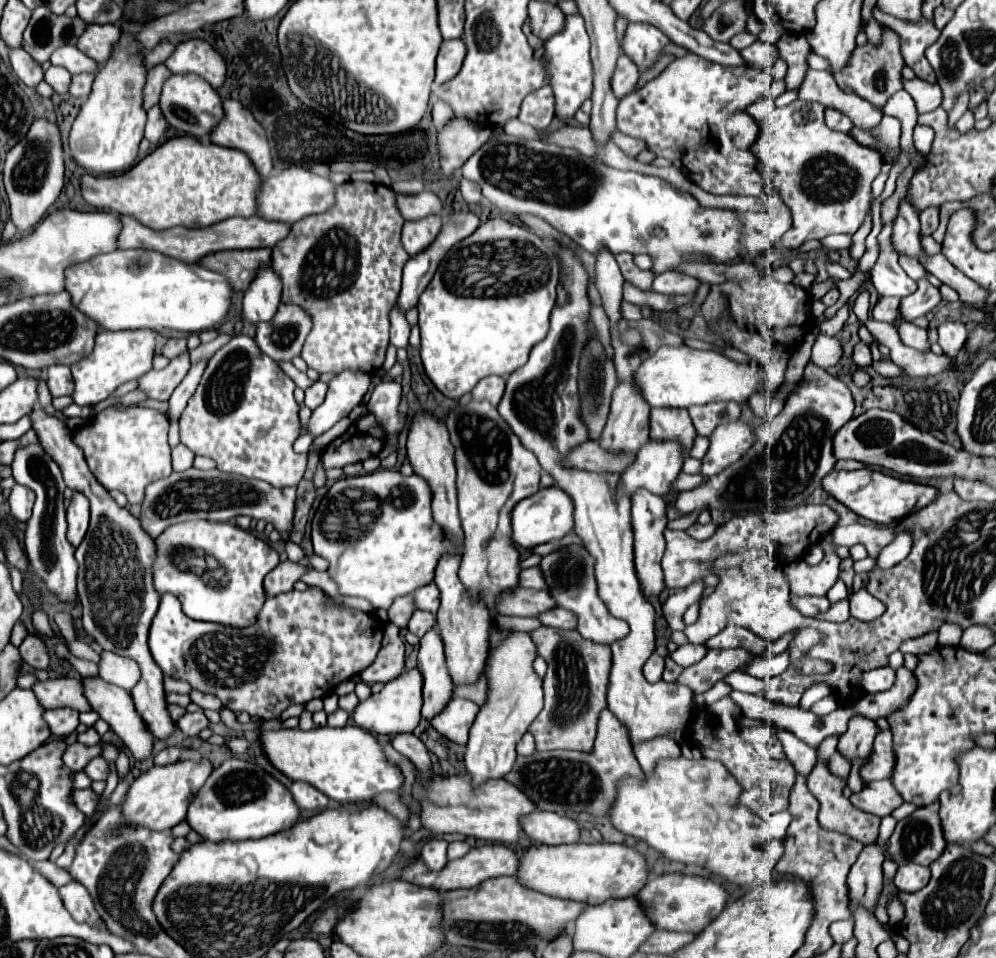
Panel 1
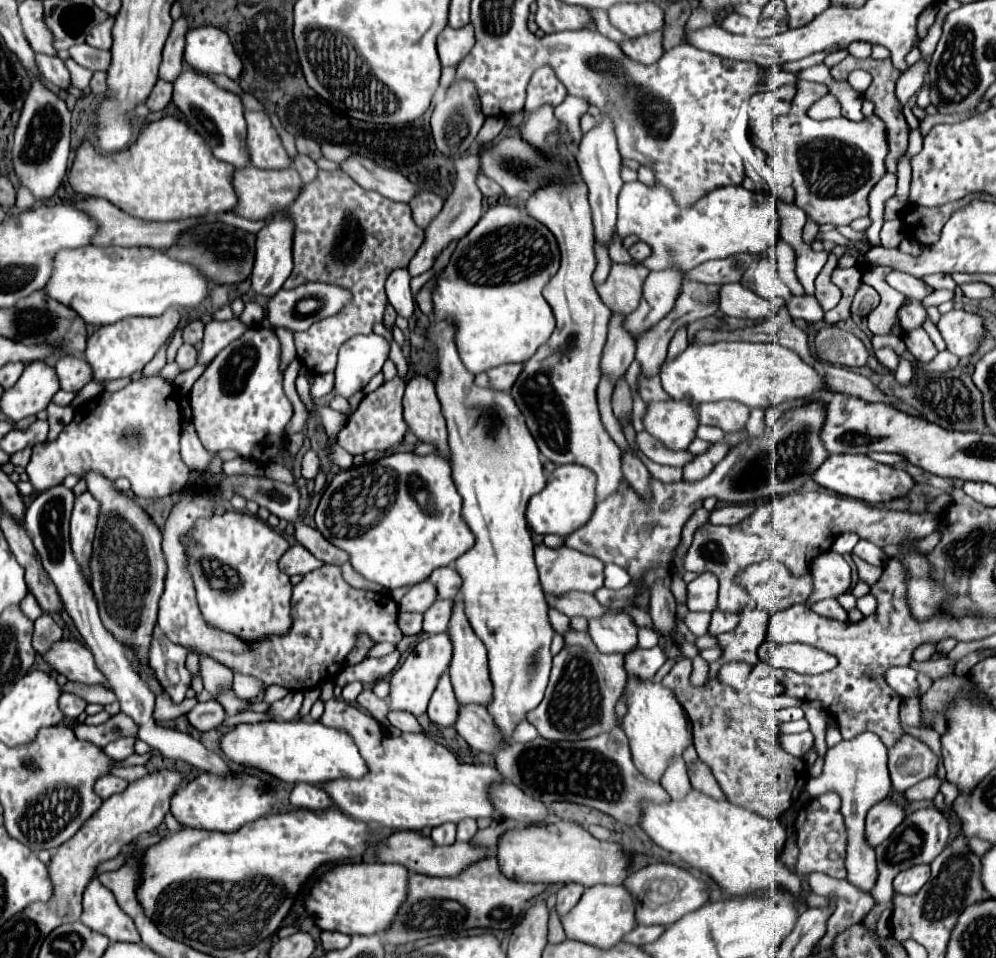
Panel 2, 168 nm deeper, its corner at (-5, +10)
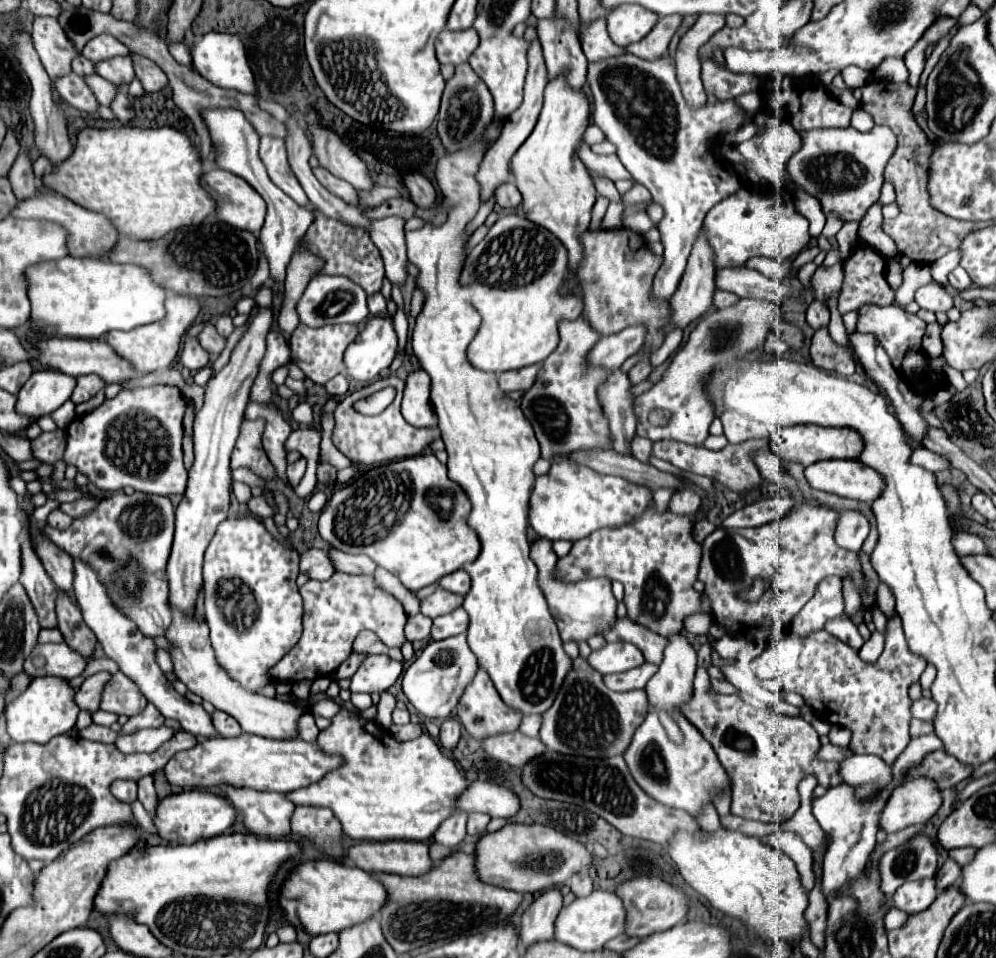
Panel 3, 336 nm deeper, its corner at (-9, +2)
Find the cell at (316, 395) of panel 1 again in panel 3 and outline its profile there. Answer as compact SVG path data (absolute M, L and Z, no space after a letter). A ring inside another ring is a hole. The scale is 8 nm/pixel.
M336 375L336 377L330 379L324 387L326 387L326 393L328 393L328 395L332 395L332 397L342 397L342 395L348 393L350 383L348 383L346 375Z

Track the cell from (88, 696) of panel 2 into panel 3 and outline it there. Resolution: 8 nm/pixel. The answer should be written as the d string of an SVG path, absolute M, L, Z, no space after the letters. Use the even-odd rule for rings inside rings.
M118 671L104 689L100 709L112 711L116 715L132 717L132 715L138 715L146 705L148 701L138 691L136 683L128 675L122 675L122 671ZM140 701L142 701L142 707L140 707Z

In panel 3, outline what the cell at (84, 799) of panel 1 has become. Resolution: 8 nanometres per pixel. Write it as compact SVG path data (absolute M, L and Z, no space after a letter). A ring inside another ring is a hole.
M114 781L112 795L124 803L136 801L136 781Z

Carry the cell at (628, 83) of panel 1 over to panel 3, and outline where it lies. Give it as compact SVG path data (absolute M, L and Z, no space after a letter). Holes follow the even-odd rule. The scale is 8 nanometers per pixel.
M682 15L660 17L654 31L650 31L642 41L626 47L628 53L632 53L636 57L642 57L642 59L648 59L648 61L662 57L668 51L668 43L670 43L672 35L676 33L676 29L680 27L682 19L684 19Z

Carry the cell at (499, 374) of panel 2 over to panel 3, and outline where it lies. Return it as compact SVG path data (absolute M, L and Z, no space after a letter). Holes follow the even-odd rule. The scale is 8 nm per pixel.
M540 363L500 373L498 375L500 389L504 389L504 391L528 391L528 387L534 385L538 371L540 371Z

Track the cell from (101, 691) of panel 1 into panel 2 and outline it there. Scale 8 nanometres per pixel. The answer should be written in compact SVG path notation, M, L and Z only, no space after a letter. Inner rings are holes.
M58 641L52 645L52 649L44 655L44 659L66 679L78 681L84 685L106 685L106 677L102 671L98 671L94 663L94 655L88 647L76 643L76 641Z

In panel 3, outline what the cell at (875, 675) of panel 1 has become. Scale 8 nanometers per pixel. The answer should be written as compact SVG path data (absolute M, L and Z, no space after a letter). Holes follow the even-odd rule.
M918 699L918 701L912 703L912 715L920 721L932 723L934 721L934 711L936 711L934 699Z

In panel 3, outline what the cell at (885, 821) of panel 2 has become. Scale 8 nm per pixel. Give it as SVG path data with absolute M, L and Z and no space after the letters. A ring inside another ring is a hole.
M916 777L894 789L882 811L880 827L886 829L886 833L894 833L916 823L926 823L940 805L942 795L938 785L930 777Z

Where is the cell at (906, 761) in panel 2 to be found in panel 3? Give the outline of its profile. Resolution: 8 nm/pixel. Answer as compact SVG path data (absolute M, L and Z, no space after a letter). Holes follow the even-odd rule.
M934 751L932 755L926 755L924 761L908 773L910 777L906 777L906 781L916 777L932 777L940 789L948 789L968 779L972 771L974 767L966 767L966 763L958 763L958 759L952 759L952 755L946 755L944 751Z

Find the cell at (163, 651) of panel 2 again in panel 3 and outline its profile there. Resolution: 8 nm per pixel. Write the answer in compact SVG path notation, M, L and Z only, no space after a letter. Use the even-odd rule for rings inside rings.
M138 491L134 495L114 493L102 499L90 515L74 519L66 531L42 527L42 533L72 559L86 561L86 565L98 575L98 581L102 581L108 589L108 597L112 599L114 607L134 621L144 635L156 637L166 633L170 625L166 563L174 535L174 507L168 497L146 495ZM130 563L138 563L138 581L144 583L138 585L134 593L126 593L124 577L118 575Z

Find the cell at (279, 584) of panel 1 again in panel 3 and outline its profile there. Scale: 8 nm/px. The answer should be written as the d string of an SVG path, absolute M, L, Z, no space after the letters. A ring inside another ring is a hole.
M308 549L300 557L300 571L306 573L310 579L326 581L336 573L336 567L332 567L328 551L324 551L324 549Z

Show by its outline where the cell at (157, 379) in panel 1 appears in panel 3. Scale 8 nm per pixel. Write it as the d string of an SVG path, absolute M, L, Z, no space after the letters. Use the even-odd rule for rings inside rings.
M186 337L184 347L182 347L180 361L184 363L186 369L190 369L190 371L198 371L198 369L202 369L202 367L208 365L210 355L208 355L208 351L200 345L200 341L198 341L196 337Z

